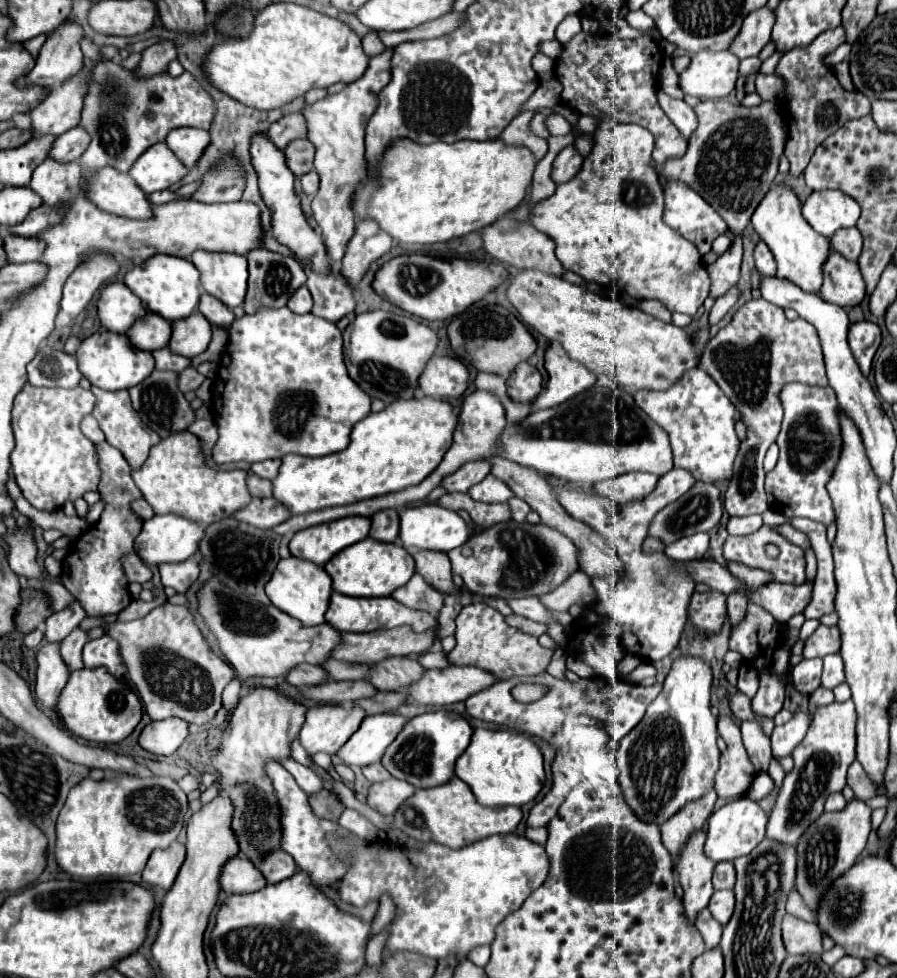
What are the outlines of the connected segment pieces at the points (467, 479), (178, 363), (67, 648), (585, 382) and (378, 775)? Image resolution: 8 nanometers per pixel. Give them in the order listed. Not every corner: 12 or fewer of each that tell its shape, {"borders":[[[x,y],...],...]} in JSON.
{"borders":[[[468,461],[440,481],[446,493],[466,493],[490,473]],[[168,347],[154,351],[156,369],[182,373],[188,357],[176,355]],[[74,629],[60,641],[60,655],[70,671],[82,669],[88,635]],[[558,343],[548,347],[546,391],[536,411],[558,407],[596,383]],[[382,763],[362,769],[370,783],[390,779],[392,775]]]}

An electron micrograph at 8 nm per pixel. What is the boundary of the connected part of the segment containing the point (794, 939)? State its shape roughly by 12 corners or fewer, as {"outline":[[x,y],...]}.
{"outline":[[784,915],[782,939],[788,955],[822,953],[816,923]]}

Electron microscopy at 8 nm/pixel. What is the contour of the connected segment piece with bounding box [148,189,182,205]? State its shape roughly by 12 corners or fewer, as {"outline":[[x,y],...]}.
{"outline":[[156,191],[148,195],[148,201],[162,205],[174,199],[182,199],[172,191]]}

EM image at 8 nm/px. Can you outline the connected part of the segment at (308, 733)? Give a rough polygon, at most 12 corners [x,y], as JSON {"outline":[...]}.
{"outline":[[360,707],[306,711],[300,743],[308,755],[336,755],[360,727]]}

